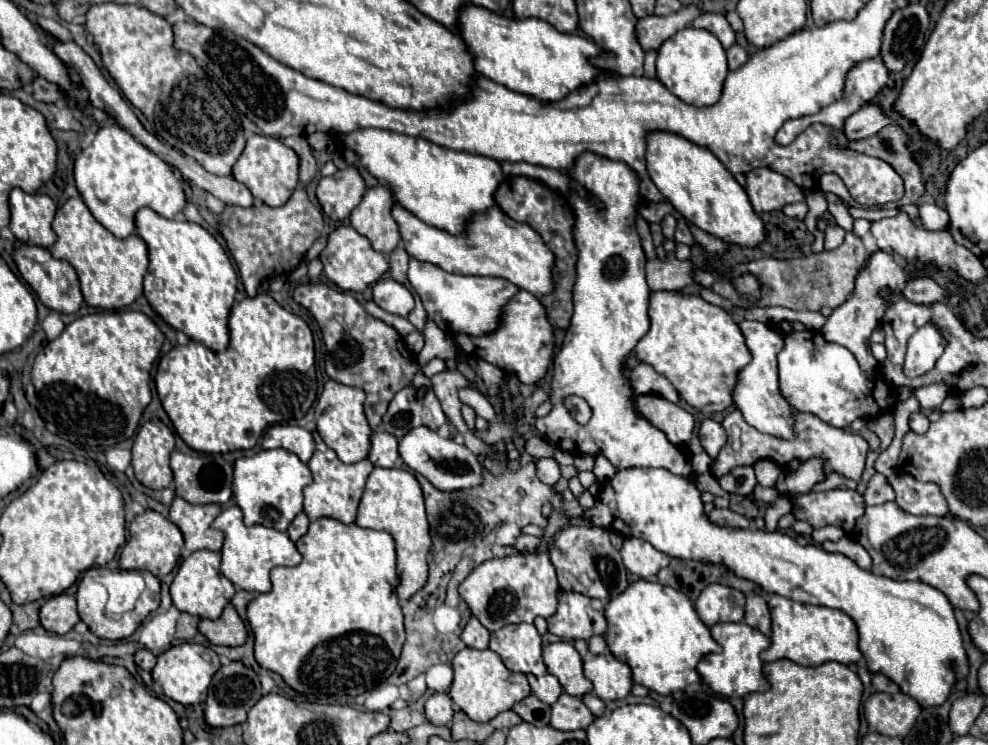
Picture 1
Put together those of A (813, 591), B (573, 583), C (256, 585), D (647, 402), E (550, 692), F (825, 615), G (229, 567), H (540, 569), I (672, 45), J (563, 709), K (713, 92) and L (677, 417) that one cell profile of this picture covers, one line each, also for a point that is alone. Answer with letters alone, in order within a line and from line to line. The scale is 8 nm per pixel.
A
B
C G
D L
E
F
H
I K
J

